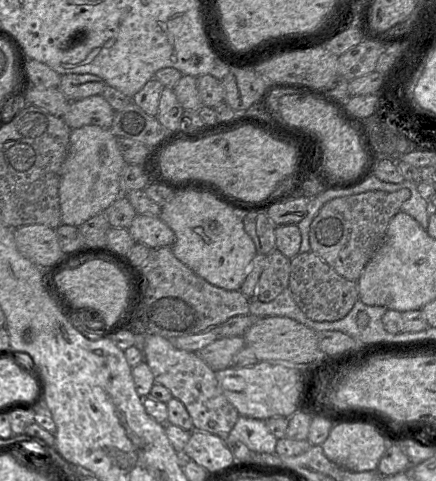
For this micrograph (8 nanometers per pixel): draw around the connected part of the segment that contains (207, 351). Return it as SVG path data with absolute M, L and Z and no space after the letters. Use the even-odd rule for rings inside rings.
M243 336L219 338L213 343L194 352L214 371L221 371L231 366L233 357L246 346Z

